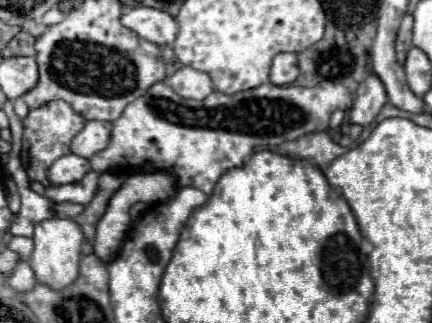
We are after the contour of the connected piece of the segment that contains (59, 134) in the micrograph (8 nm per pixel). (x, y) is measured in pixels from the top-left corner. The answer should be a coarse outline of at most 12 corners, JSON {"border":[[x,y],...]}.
{"border":[[62,100],[24,118],[22,164],[50,186],[46,170],[70,154],[86,120]]}

